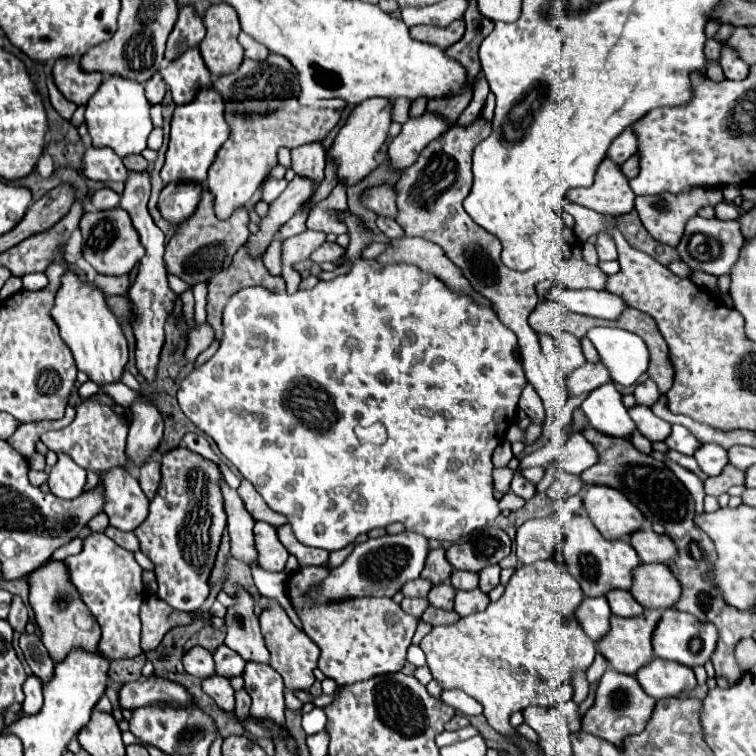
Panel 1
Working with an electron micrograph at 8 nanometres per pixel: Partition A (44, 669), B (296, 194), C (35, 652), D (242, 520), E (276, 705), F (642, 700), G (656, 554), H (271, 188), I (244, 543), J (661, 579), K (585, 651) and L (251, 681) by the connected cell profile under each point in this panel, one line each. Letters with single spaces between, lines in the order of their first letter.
A C
B
D I
E L
F
G
H
J
K

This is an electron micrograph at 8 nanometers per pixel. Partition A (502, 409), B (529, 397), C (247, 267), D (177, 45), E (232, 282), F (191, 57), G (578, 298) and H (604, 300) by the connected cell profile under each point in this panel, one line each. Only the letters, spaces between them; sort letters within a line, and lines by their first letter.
A
B
C E
D
F
G H

